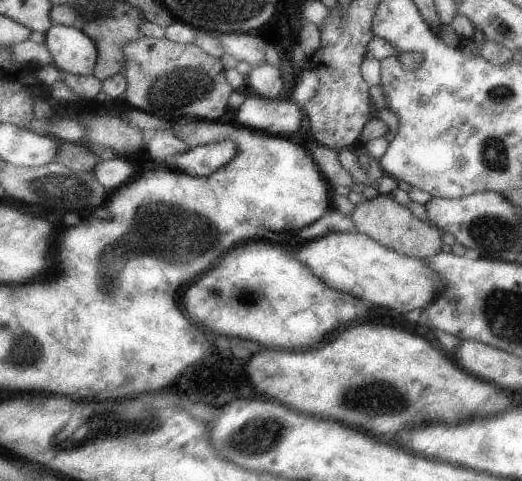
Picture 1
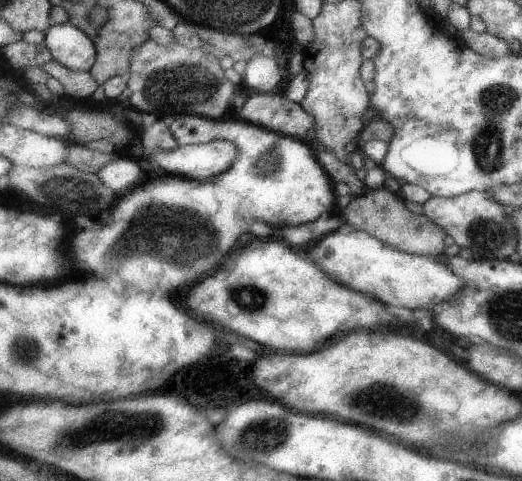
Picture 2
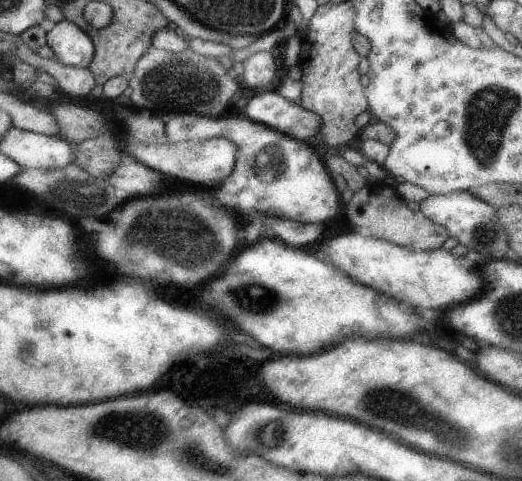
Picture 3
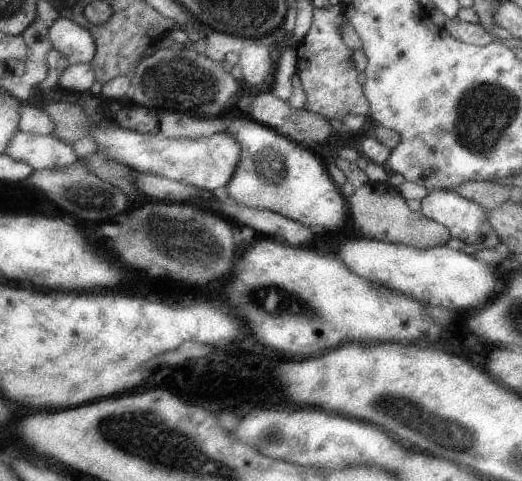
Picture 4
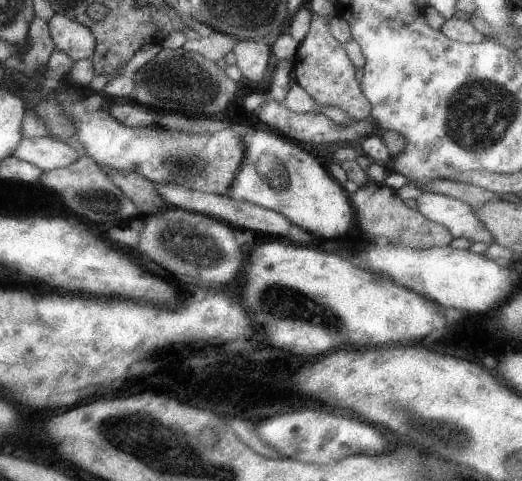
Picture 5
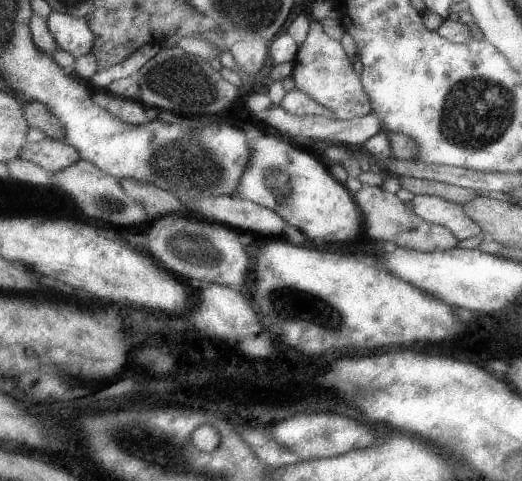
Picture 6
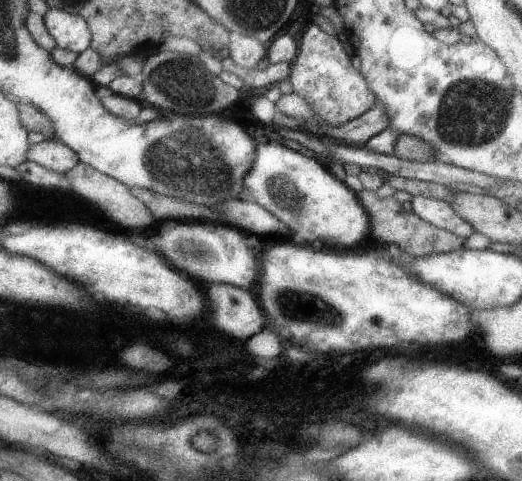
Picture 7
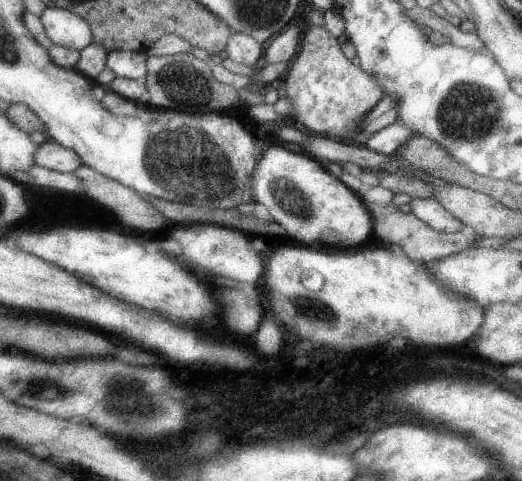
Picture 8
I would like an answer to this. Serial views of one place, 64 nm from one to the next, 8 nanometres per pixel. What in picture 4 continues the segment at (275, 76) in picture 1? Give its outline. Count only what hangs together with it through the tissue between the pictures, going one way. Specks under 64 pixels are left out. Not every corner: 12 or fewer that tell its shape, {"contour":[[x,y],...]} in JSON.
{"contour":[[252,42],[239,52],[243,78],[263,84],[277,65],[267,46]]}

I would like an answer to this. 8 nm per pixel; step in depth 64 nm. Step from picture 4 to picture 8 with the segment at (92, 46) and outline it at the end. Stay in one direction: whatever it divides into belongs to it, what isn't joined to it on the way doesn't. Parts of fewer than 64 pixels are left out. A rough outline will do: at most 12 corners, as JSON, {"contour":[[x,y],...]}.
{"contour":[[47,7],[41,17],[55,45],[82,51],[91,24],[70,10]]}

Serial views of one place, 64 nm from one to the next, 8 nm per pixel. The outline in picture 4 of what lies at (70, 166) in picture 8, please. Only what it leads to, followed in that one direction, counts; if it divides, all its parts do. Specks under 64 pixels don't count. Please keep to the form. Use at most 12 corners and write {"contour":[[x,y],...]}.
{"contour":[[17,130],[5,153],[34,170],[79,160],[72,143]]}

